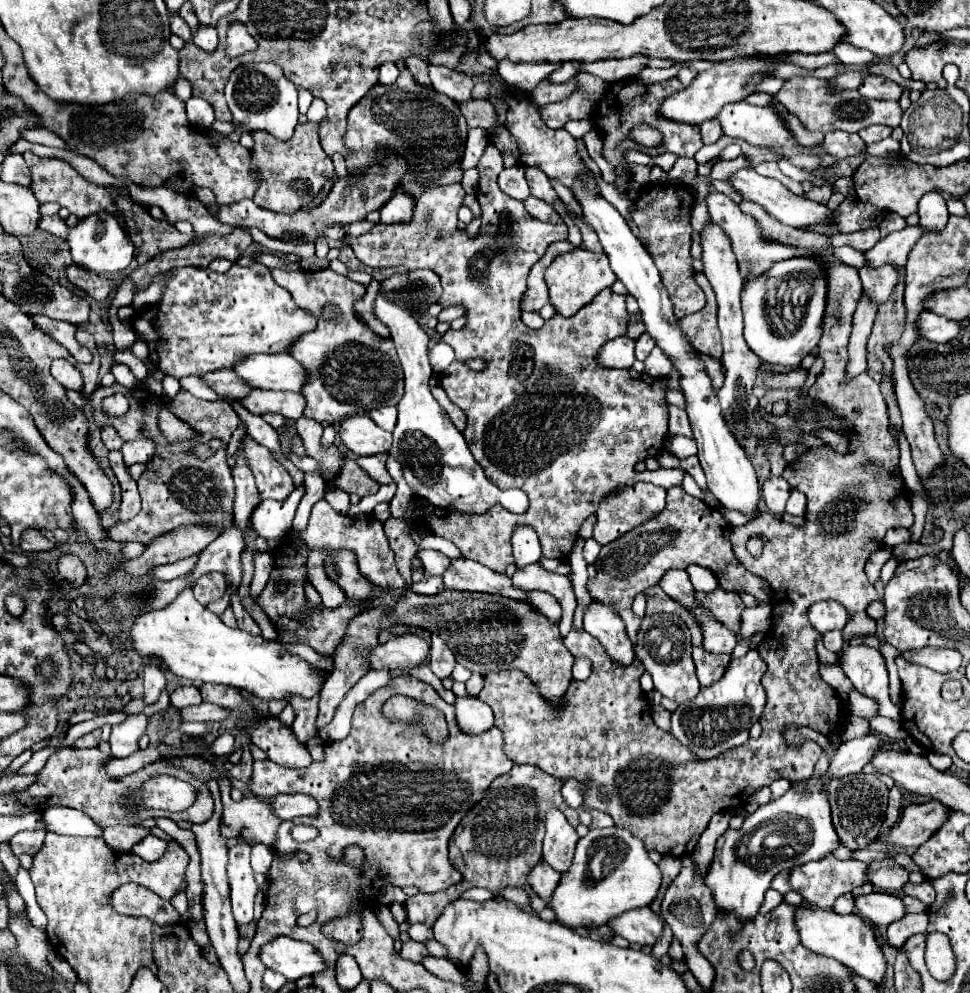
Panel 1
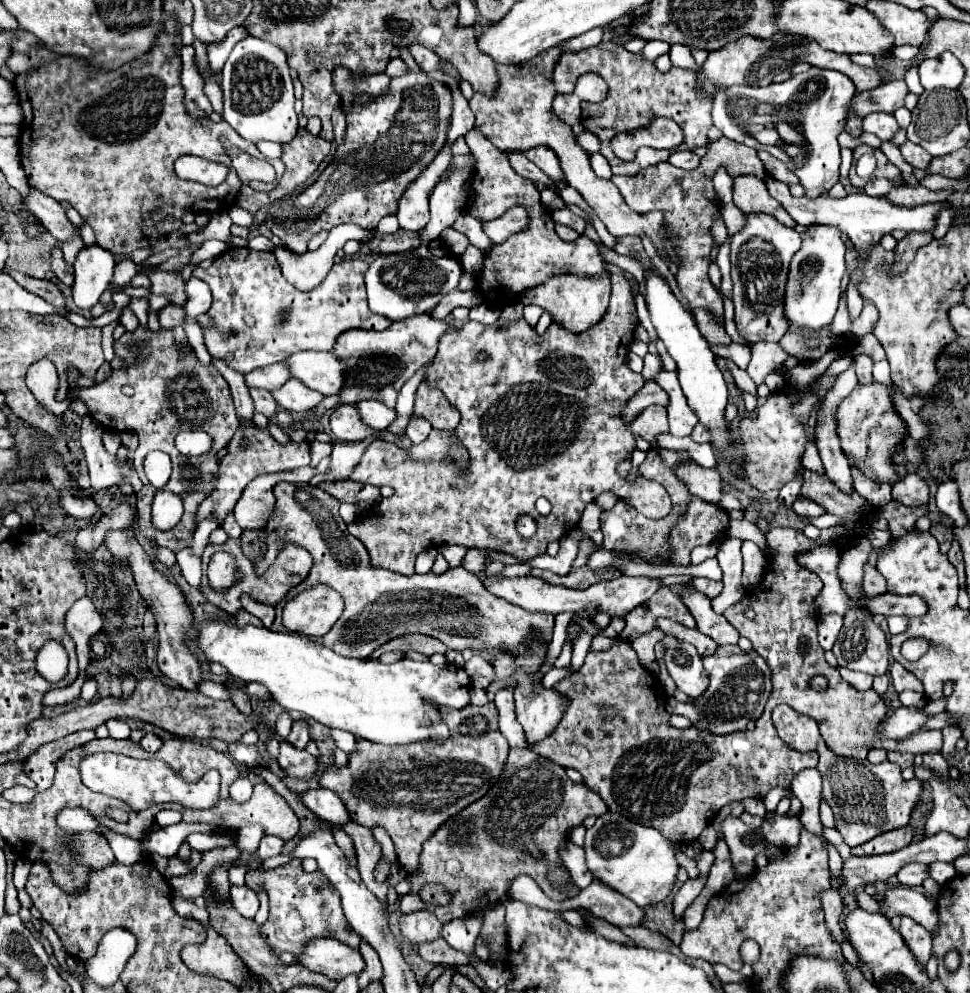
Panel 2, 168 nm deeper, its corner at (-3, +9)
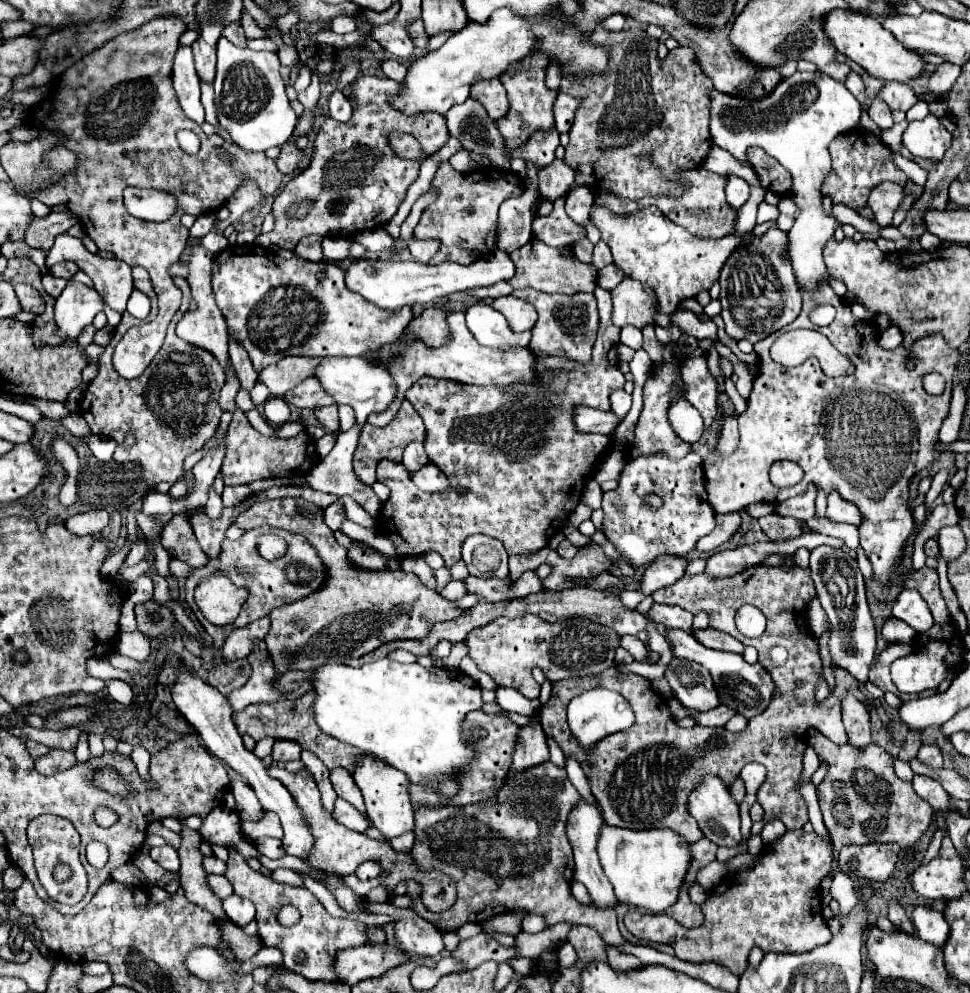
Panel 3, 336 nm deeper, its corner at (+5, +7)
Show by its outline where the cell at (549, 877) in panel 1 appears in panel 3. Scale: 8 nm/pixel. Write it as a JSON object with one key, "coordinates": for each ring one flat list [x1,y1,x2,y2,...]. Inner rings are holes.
{"coordinates":[[608,947,608,963,610,963,610,967,612,967,614,971,618,971,618,973,642,969,640,959,636,959,634,955,624,955,624,953,616,951,614,947]]}

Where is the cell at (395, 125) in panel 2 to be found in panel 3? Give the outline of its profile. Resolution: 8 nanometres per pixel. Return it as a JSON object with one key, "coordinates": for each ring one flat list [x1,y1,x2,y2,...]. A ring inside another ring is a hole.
{"coordinates":[[360,75,352,87,356,101,352,121,324,121,314,141,310,165,298,173,296,181,290,181,274,199,272,213,276,217,276,227,268,235,260,235,256,239,258,245,276,245,292,251,296,243,310,233,320,237,354,237,358,231,384,227,398,211,420,169,418,163,400,159,392,151,388,133,400,129,414,135,426,155,436,153,442,145,446,145,450,135,446,129,446,119,440,113,408,117,390,107,390,97,400,91,396,81,376,75]]}

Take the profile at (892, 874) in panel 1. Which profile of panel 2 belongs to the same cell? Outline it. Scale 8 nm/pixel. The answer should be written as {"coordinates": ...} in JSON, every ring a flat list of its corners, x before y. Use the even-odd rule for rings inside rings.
{"coordinates":[[908,863,906,867,902,867,898,873,898,883,904,885,904,887,920,887,922,881,928,877,928,869,922,867,920,863]]}

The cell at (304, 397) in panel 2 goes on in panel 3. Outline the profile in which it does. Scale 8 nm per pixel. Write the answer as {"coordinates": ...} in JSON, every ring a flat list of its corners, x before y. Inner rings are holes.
{"coordinates":[[310,377,306,381,302,381,298,387,294,387,292,391,288,391,284,395,284,401,294,407,316,407,316,405,332,405,334,399,326,393,326,389,322,389,322,385,318,385,318,379]]}

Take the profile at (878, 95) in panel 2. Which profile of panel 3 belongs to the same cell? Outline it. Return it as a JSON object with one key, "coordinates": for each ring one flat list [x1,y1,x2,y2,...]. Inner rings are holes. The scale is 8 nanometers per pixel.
{"coordinates":[[886,83,880,89,880,97,890,105,892,111,908,111,912,105,920,101,914,89,904,83]]}

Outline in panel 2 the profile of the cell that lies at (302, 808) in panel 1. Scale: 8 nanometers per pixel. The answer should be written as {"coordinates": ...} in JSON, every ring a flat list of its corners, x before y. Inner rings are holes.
{"coordinates":[[308,789,300,793,300,801,324,821,330,821,334,825,342,825,350,821,342,799,330,789]]}

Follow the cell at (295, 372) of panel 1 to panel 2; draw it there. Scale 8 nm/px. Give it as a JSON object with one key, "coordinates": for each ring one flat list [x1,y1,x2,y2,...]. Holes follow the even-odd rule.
{"coordinates":[[298,351,284,359,290,375,322,395,336,395,344,383,344,363,332,353]]}

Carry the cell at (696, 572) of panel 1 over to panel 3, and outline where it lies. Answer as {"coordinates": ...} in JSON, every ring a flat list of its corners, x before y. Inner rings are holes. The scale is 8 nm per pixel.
{"coordinates":[[728,513,728,515,716,515,716,529,702,537,696,545,696,551,700,553,708,553,712,549,716,549,718,545,730,541,738,531,740,531,740,513]]}

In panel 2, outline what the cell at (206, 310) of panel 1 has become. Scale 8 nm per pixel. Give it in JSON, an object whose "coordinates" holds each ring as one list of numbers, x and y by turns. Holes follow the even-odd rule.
{"coordinates":[[244,247,226,249,220,257,214,259,214,263,208,269,202,269,198,265,192,271,194,277,208,283,208,287,212,289,212,297,214,297,212,307,208,311,212,325,202,327,208,353,214,359,222,359,228,367,240,373,248,373,254,367,278,363,286,355,292,355,296,351,304,351,304,349,330,351,334,347,334,339,346,329,360,327,360,329,384,331,390,325,390,321,380,315,374,315,366,303,366,285,364,285,366,267,368,263,362,259,344,259,342,263,332,267,330,275,316,289,302,293,282,277,272,251,250,251]]}

